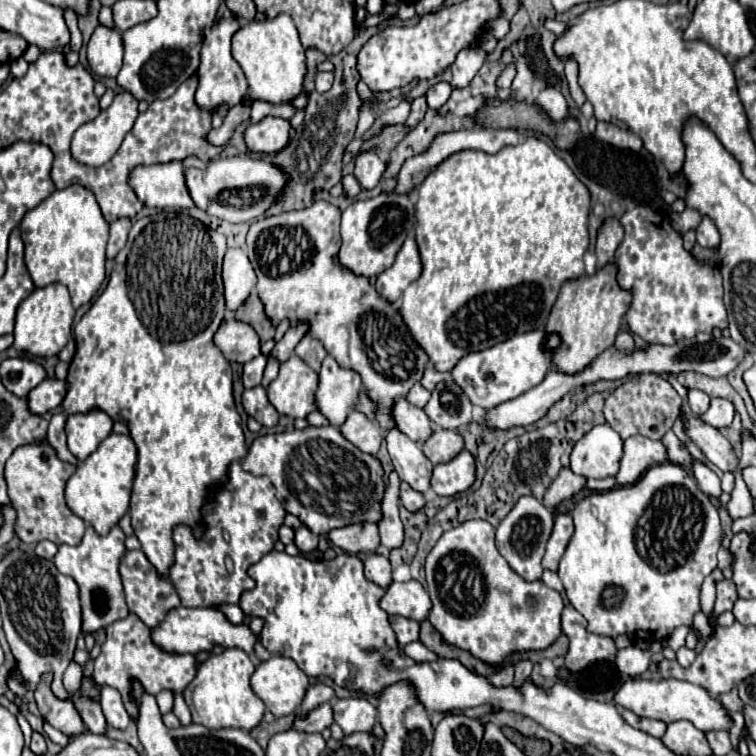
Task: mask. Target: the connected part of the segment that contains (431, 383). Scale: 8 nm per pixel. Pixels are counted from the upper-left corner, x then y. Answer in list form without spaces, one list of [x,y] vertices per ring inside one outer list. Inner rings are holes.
[[[427,367],[427,371],[423,373],[423,379],[419,381],[425,389],[429,389],[429,391],[433,391],[433,387],[439,383],[439,381],[447,381],[447,379],[451,379],[451,373],[439,373],[439,371],[435,371],[433,367]]]

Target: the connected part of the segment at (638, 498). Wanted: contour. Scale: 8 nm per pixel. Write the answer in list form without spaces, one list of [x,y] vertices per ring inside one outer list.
[[[661,463],[651,469],[647,469],[639,481],[633,485],[623,485],[617,489],[601,491],[601,493],[591,493],[589,497],[581,499],[575,509],[573,509],[573,521],[575,521],[575,533],[571,537],[571,543],[567,545],[567,551],[563,553],[563,559],[559,563],[559,577],[565,585],[565,595],[569,603],[587,619],[587,631],[595,635],[607,635],[611,639],[617,639],[619,635],[627,635],[633,641],[645,641],[645,643],[655,643],[663,641],[665,637],[671,635],[673,629],[677,627],[691,627],[693,625],[693,615],[701,611],[699,607],[699,591],[703,579],[717,567],[717,551],[721,547],[721,525],[719,525],[719,513],[715,505],[709,501],[709,497],[699,491],[695,479],[685,471],[683,467],[675,463]]]

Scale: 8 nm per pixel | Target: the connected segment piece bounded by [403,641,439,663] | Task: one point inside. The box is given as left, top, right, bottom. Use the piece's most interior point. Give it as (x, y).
(417, 651)

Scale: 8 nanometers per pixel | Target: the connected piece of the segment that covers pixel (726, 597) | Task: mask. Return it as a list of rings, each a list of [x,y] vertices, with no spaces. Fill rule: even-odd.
[[[721,581],[717,585],[717,601],[715,601],[715,609],[713,609],[713,619],[717,619],[723,611],[729,611],[733,609],[733,603],[737,599],[737,593],[735,593],[735,585],[733,581]]]

